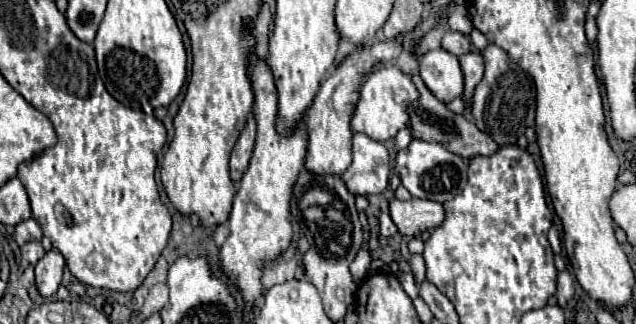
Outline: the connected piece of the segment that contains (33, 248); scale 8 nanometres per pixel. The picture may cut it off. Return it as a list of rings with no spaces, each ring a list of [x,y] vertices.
[[[27,242],[23,248],[21,248],[21,256],[23,260],[27,260],[29,264],[37,264],[37,260],[45,254],[41,242]]]

